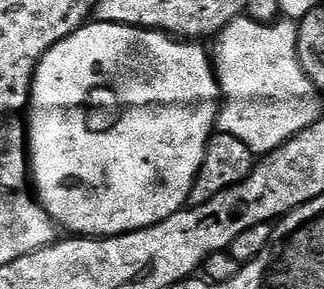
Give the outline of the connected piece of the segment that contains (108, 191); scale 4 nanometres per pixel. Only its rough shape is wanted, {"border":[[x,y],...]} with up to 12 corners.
{"border":[[84,22],[39,58],[29,179],[75,237],[188,206],[212,56]]}

